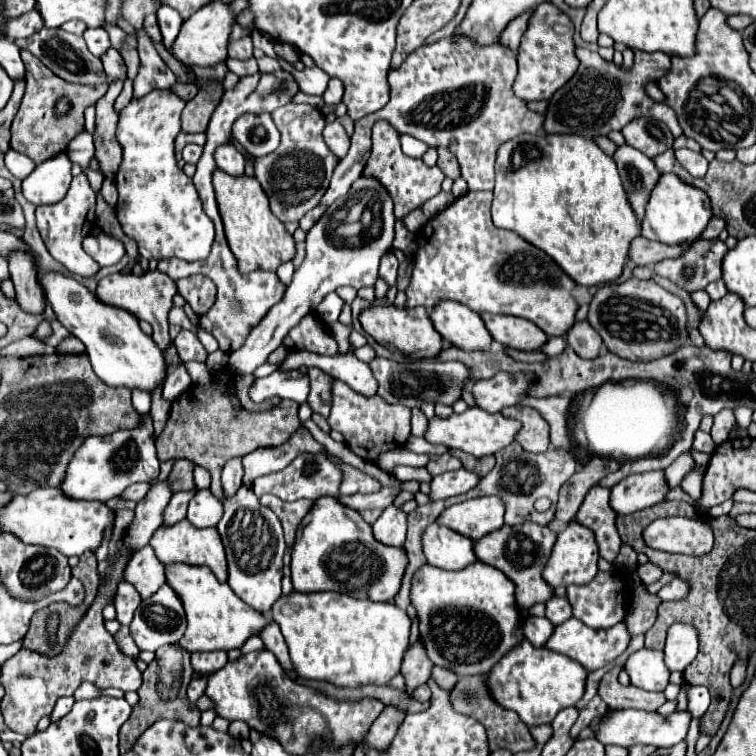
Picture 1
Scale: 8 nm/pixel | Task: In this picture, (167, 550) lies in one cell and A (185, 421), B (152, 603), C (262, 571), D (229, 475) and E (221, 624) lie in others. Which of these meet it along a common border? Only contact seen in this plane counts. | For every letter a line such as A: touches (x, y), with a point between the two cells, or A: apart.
A: apart
B: apart
C: touches (224, 552)
D: apart
E: touches (199, 565)

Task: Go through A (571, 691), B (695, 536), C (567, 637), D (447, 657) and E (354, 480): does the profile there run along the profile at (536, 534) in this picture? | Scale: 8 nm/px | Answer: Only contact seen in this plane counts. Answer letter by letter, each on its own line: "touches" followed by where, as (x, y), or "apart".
A: apart
B: apart
C: apart
D: touches (507, 577)
E: apart

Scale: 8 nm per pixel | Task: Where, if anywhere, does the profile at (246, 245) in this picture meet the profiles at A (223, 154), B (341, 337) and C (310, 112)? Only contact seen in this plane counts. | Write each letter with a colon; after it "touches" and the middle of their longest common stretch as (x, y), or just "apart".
A: touches (229, 173)
B: apart
C: touches (268, 200)

